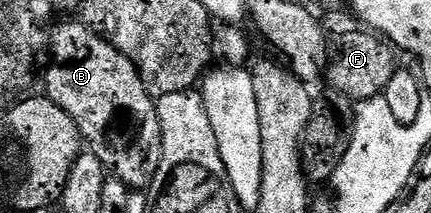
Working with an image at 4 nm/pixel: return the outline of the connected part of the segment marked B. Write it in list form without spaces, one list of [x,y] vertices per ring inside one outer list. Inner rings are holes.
[[[63,20],[60,21],[63,22],[60,26],[52,25],[50,27],[52,30],[51,35],[47,38],[47,50],[51,53],[51,59],[48,60],[47,71],[43,74],[43,82],[47,85],[47,90],[45,90],[46,97],[55,101],[65,112],[69,112],[69,116],[77,124],[80,135],[85,139],[90,153],[95,154],[97,160],[101,160],[101,164],[107,167],[108,171],[110,171],[114,177],[121,179],[125,185],[131,187],[132,191],[146,191],[161,168],[161,156],[163,155],[163,133],[161,132],[161,124],[159,123],[159,107],[156,99],[152,98],[151,93],[145,88],[145,84],[139,78],[139,73],[137,72],[135,65],[133,65],[130,60],[124,56],[114,44],[112,44],[112,42],[106,42],[100,34],[93,33],[82,21],[67,21],[71,20]]]

